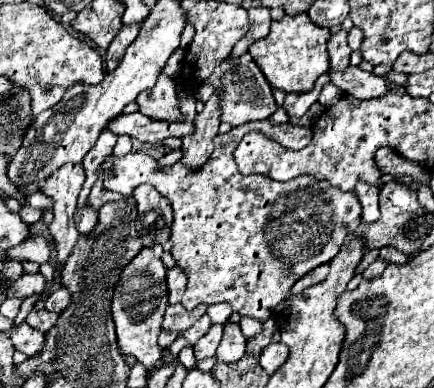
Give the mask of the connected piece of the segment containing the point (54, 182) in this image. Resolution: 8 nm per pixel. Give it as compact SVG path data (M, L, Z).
M62 165L52 173L48 179L40 181L38 189L48 195L54 201L54 219L48 225L50 235L56 245L56 261L64 265L72 253L72 245L78 241L78 229L74 223L74 211L76 211L76 199L80 195L80 189L84 185L84 167L74 165Z

